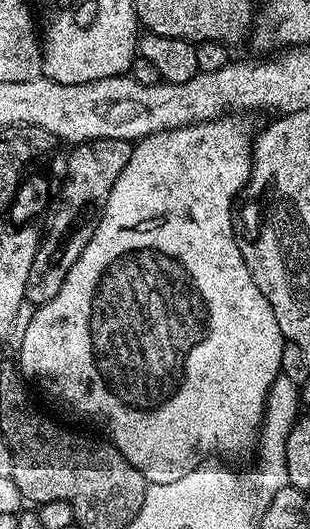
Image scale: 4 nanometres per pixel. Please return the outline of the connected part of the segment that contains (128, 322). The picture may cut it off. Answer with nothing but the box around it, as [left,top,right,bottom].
[19,120,286,484]

